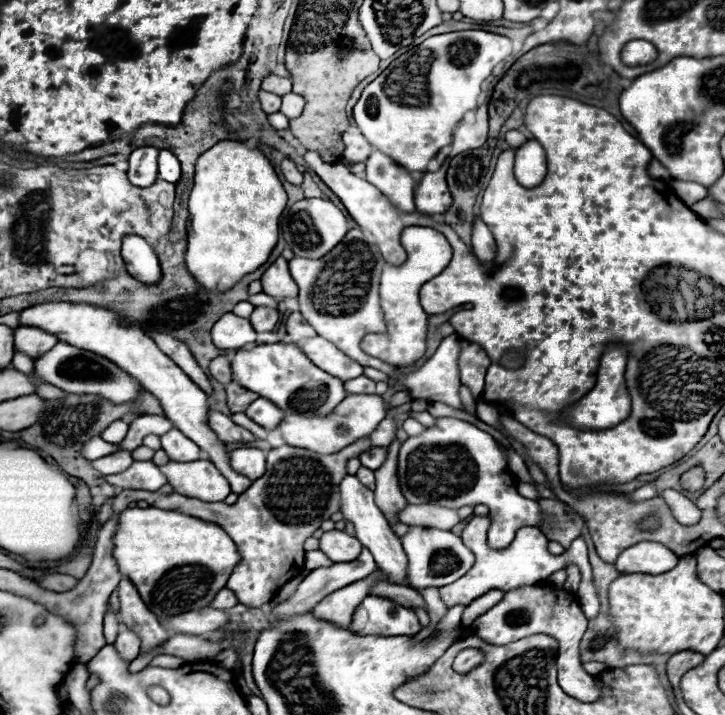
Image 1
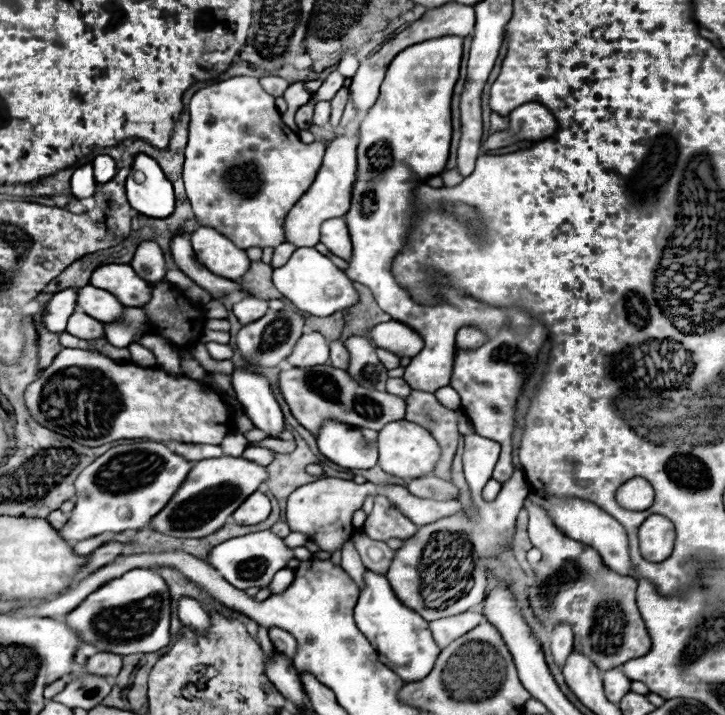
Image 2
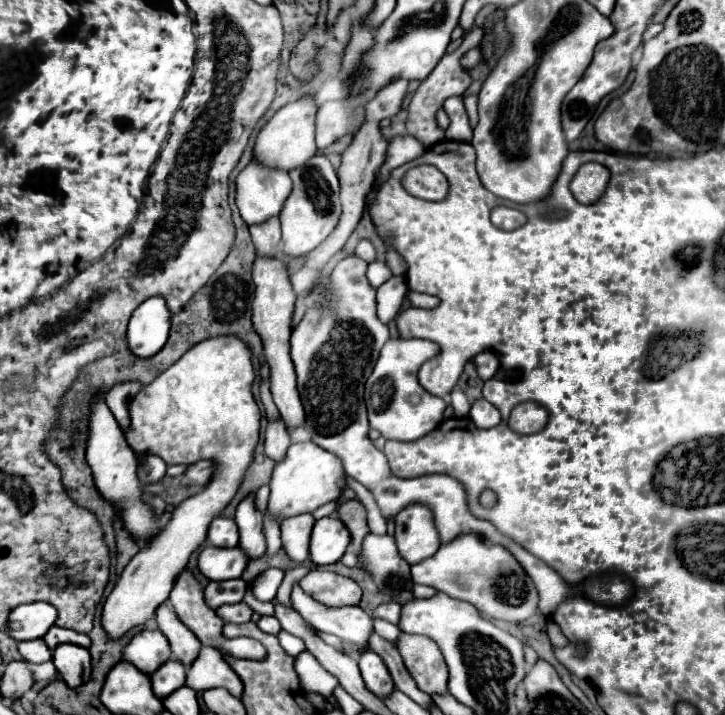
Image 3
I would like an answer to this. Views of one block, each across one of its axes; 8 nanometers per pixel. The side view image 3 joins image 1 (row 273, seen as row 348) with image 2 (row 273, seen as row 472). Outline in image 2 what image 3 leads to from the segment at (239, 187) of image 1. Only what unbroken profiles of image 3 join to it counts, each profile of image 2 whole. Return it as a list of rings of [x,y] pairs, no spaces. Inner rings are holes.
[[[200,226],[192,236],[192,248],[202,266],[212,270],[218,276],[236,280],[244,276],[250,268],[250,260],[244,250],[236,248],[232,240],[216,232],[214,228]]]

